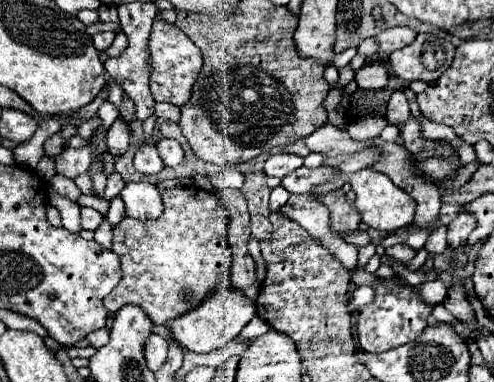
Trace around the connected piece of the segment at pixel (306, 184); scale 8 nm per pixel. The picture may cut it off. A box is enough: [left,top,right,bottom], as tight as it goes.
[283,167,339,195]

